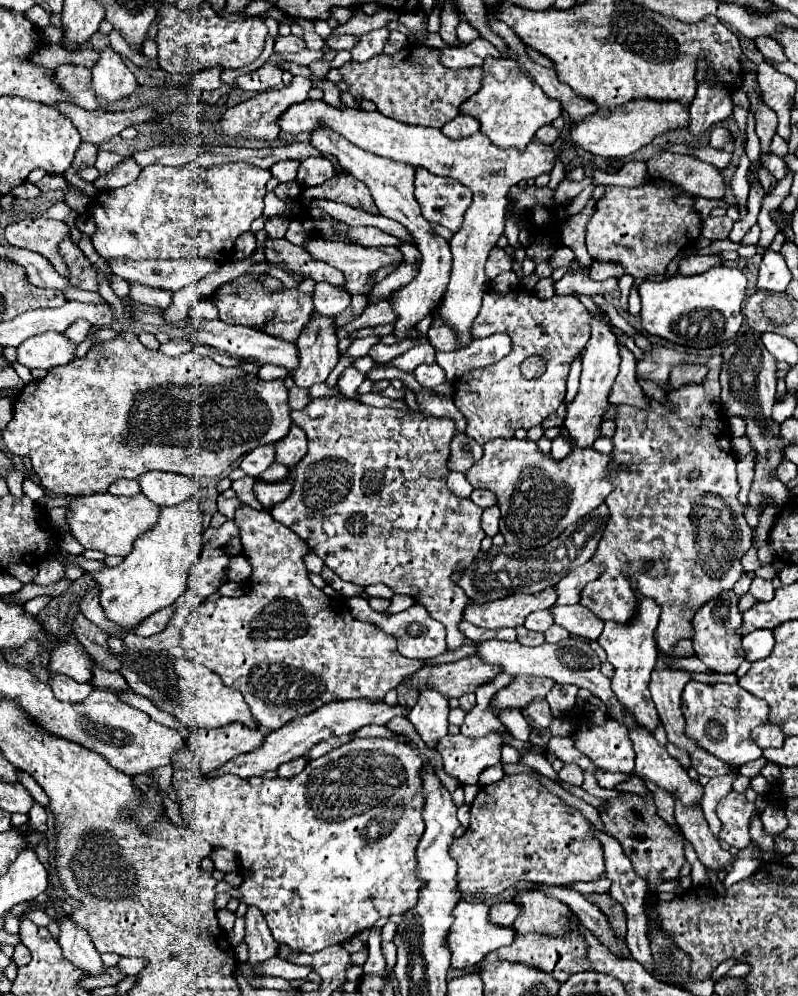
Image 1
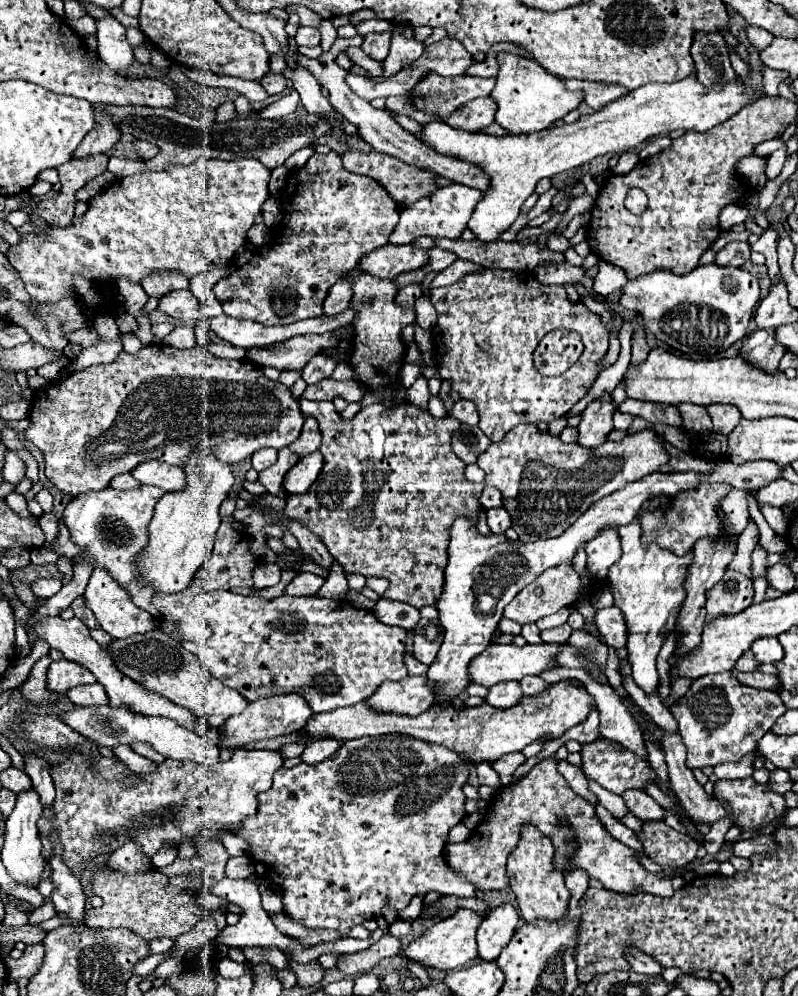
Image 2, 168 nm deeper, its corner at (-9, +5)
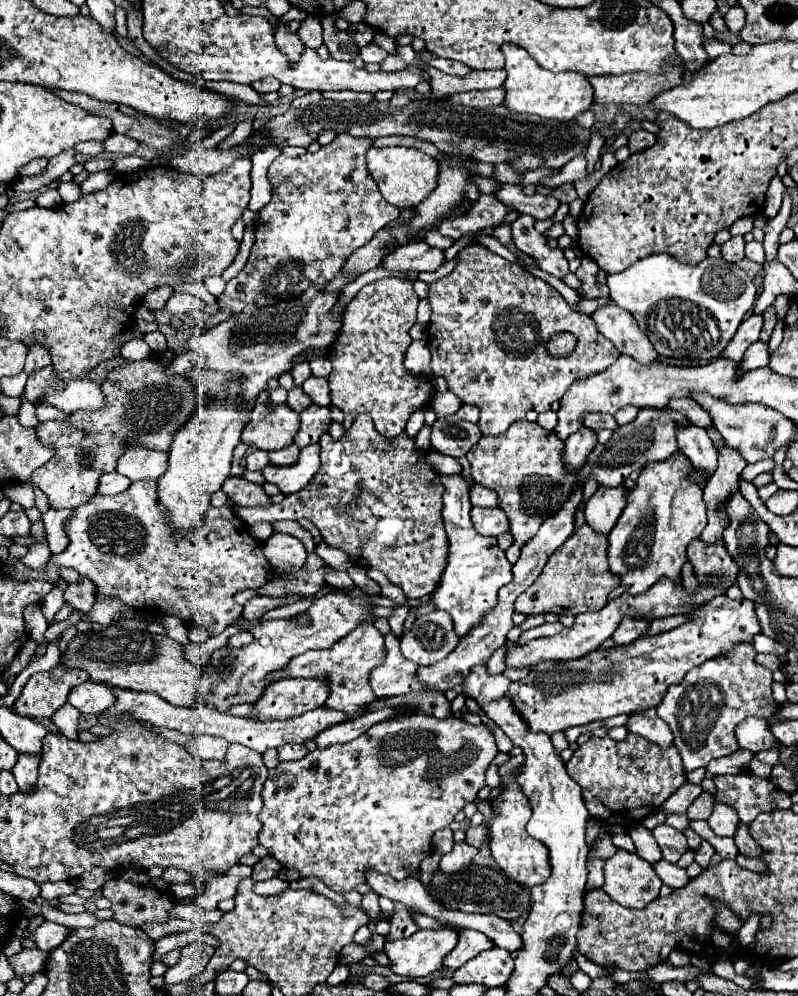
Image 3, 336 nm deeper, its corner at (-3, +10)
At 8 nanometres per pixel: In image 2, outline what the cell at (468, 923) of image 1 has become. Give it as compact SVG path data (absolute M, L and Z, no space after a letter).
M460 909L458 913L444 917L440 921L436 921L426 933L422 933L418 939L414 939L406 949L404 955L424 967L432 967L432 969L440 969L440 971L452 971L452 969L460 969L464 967L468 961L476 959L476 929L480 927L480 919L476 917L476 913L468 911L468 909Z

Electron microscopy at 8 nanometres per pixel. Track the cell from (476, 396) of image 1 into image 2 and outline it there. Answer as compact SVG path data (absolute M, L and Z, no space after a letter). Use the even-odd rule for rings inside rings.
M484 269L468 273L454 285L432 289L430 301L438 311L438 323L432 329L432 337L436 345L436 367L440 371L440 377L448 379L452 391L456 391L462 399L468 399L476 405L480 415L478 427L490 441L500 441L512 427L520 423L550 423L558 417L564 417L588 393L608 353L610 335L600 329L596 315L582 303L572 305L568 301L564 285L542 285L534 275L528 275L528 271L518 273L506 269ZM554 327L566 327L580 333L584 341L584 353L566 373L558 377L544 377L536 369L532 353L540 339Z

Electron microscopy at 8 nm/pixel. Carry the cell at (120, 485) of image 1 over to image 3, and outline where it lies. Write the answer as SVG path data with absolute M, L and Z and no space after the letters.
M112 472L112 474L102 474L100 476L100 486L98 486L98 494L118 494L122 490L126 490L132 482L118 474L118 472Z

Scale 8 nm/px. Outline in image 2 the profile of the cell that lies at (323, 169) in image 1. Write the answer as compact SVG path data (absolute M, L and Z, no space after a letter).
M370 149L370 151L348 151L344 153L344 167L352 173L360 173L360 175L368 175L372 179L376 179L384 189L386 193L400 205L400 207L406 207L406 205L412 205L424 197L430 197L438 185L436 185L436 173L434 171L428 171L428 169L420 169L420 167L414 167L414 165L408 165L404 161L398 161L396 157L392 155L384 155L384 153L378 153L376 149Z

